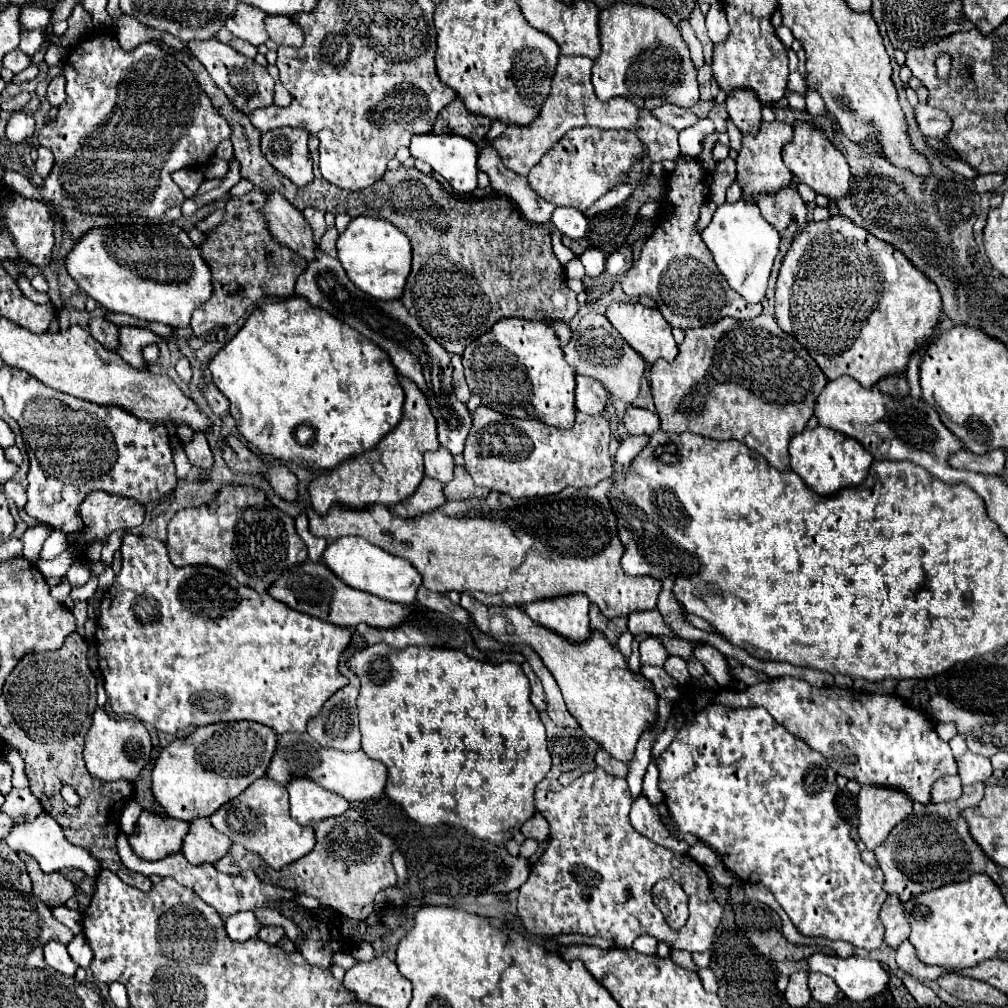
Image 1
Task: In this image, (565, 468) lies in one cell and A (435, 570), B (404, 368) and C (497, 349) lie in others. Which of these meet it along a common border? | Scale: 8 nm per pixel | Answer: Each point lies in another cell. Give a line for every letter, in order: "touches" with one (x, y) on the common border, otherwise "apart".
A: touches (549, 494)
B: touches (468, 433)
C: touches (530, 417)

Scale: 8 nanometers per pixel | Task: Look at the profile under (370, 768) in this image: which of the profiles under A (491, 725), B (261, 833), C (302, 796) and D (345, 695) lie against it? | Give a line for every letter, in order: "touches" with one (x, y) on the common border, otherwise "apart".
A: touches (381, 763)
B: touches (275, 780)
C: touches (320, 786)
D: touches (328, 747)

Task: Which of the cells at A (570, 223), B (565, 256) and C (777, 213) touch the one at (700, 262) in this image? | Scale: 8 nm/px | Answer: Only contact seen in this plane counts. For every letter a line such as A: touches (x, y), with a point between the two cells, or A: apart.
A: apart
B: apart
C: apart

